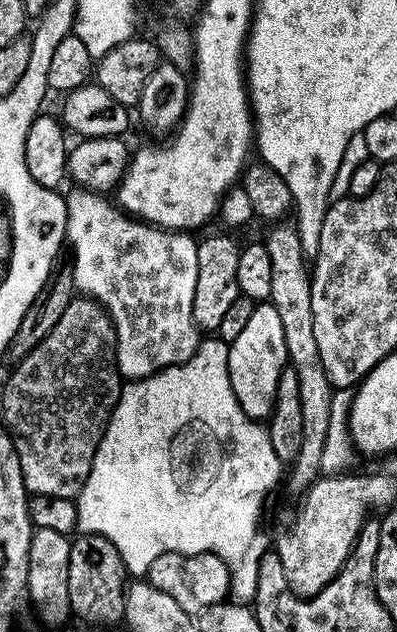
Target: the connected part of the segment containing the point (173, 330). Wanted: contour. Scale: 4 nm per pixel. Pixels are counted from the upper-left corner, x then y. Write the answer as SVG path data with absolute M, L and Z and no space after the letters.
M75 190L76 192L67 193L66 203L68 206L68 231L66 233L67 247L72 247L72 287L81 297L97 300L97 302L108 311L108 316L112 324L116 327L116 371L120 373L125 381L144 380L152 376L155 372L160 372L170 366L178 366L186 362L193 354L194 350L200 345L202 339L201 329L196 327L192 321L194 314L194 286L198 286L198 250L197 241L191 240L189 233L184 230L165 230L157 228L155 224L143 223L121 210L115 203L112 204L103 195L87 190Z

